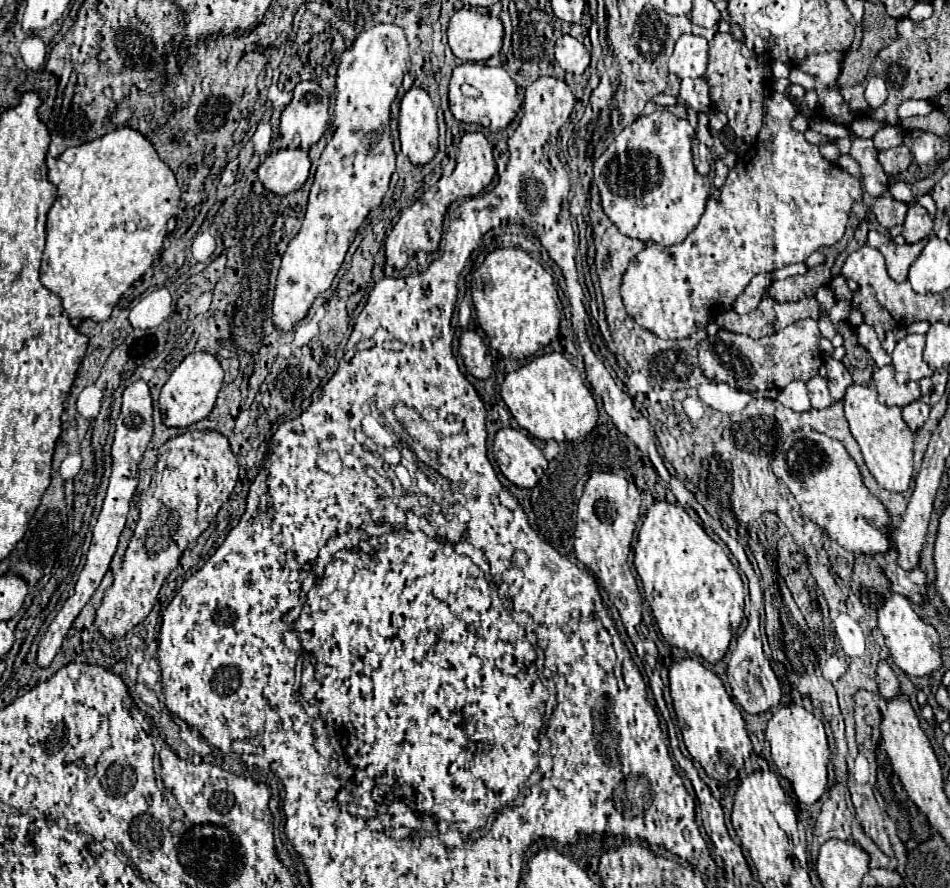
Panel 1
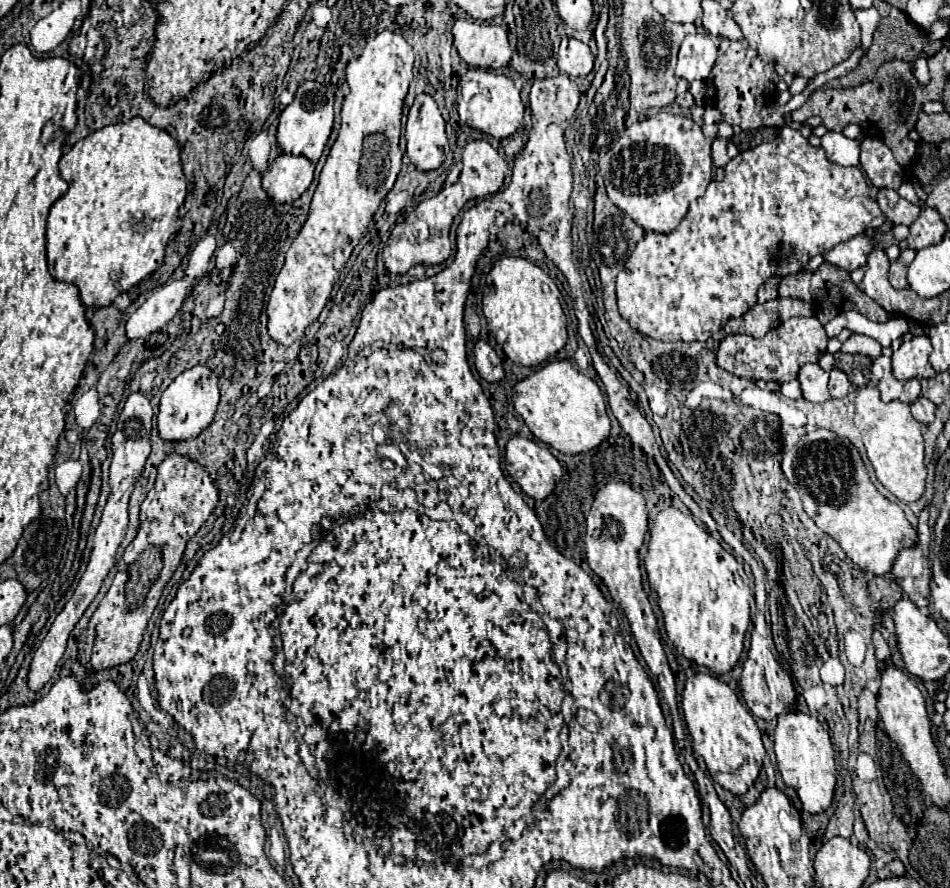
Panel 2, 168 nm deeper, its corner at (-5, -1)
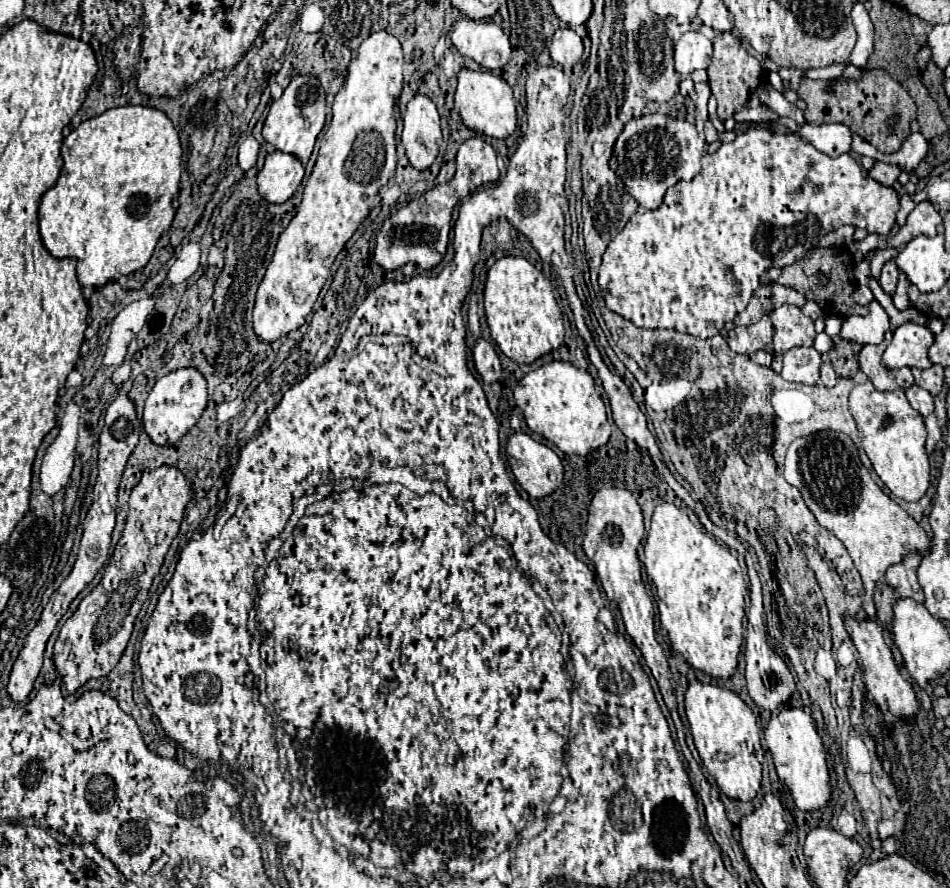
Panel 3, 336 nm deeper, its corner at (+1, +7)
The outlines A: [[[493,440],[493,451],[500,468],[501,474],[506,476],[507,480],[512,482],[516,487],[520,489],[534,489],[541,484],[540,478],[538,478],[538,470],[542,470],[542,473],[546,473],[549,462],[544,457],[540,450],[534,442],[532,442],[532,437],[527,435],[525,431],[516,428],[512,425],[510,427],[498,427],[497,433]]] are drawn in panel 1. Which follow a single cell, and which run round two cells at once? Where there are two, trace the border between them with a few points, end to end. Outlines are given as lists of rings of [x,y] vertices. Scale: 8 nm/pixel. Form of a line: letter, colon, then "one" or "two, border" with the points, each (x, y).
A: one

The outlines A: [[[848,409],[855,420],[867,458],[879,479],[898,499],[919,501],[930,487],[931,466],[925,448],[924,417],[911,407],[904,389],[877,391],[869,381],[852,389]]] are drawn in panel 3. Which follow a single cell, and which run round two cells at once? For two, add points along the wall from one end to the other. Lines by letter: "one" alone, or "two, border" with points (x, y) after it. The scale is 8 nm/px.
A: one

